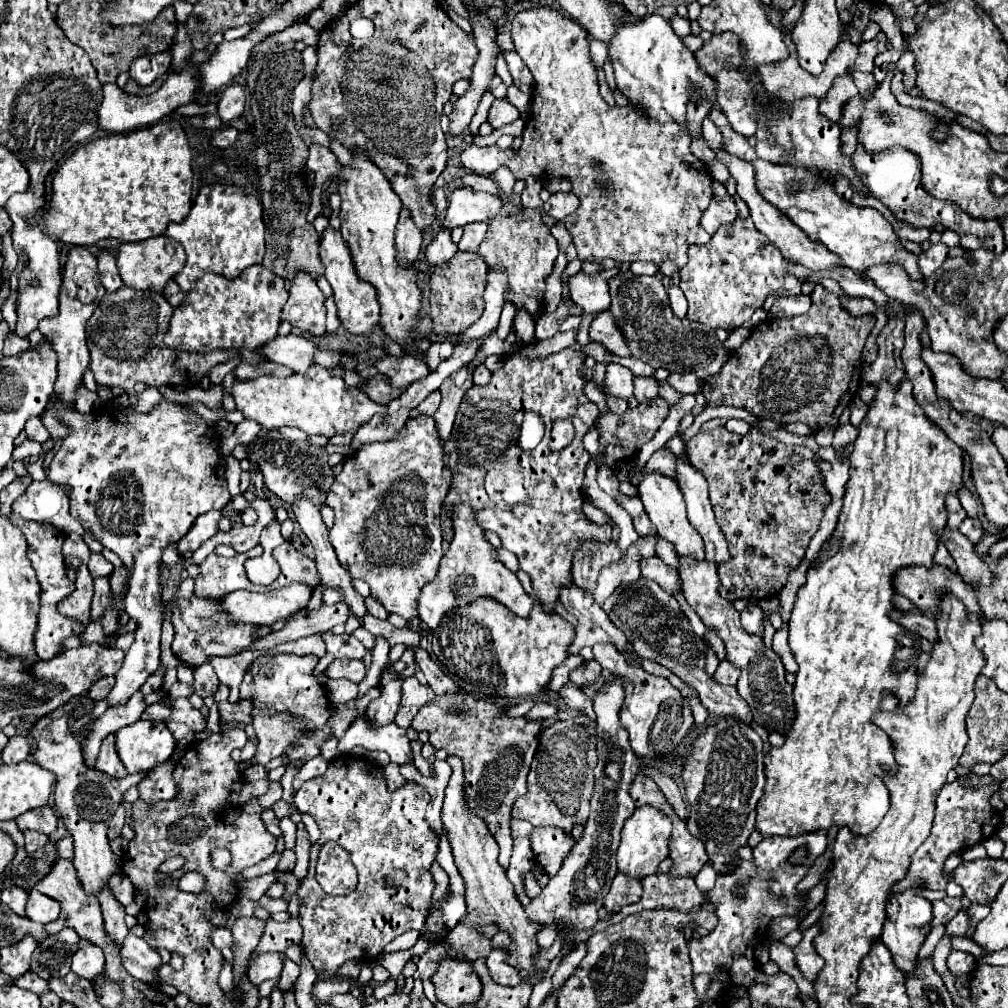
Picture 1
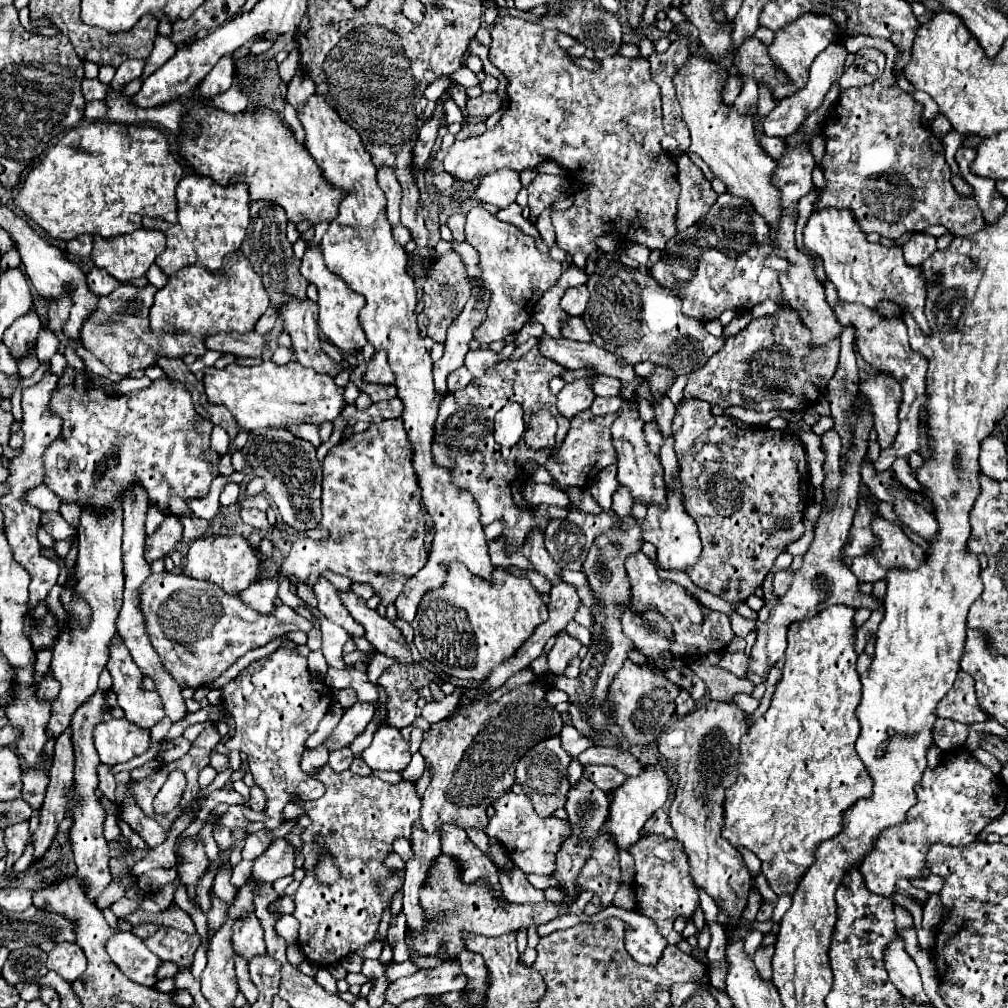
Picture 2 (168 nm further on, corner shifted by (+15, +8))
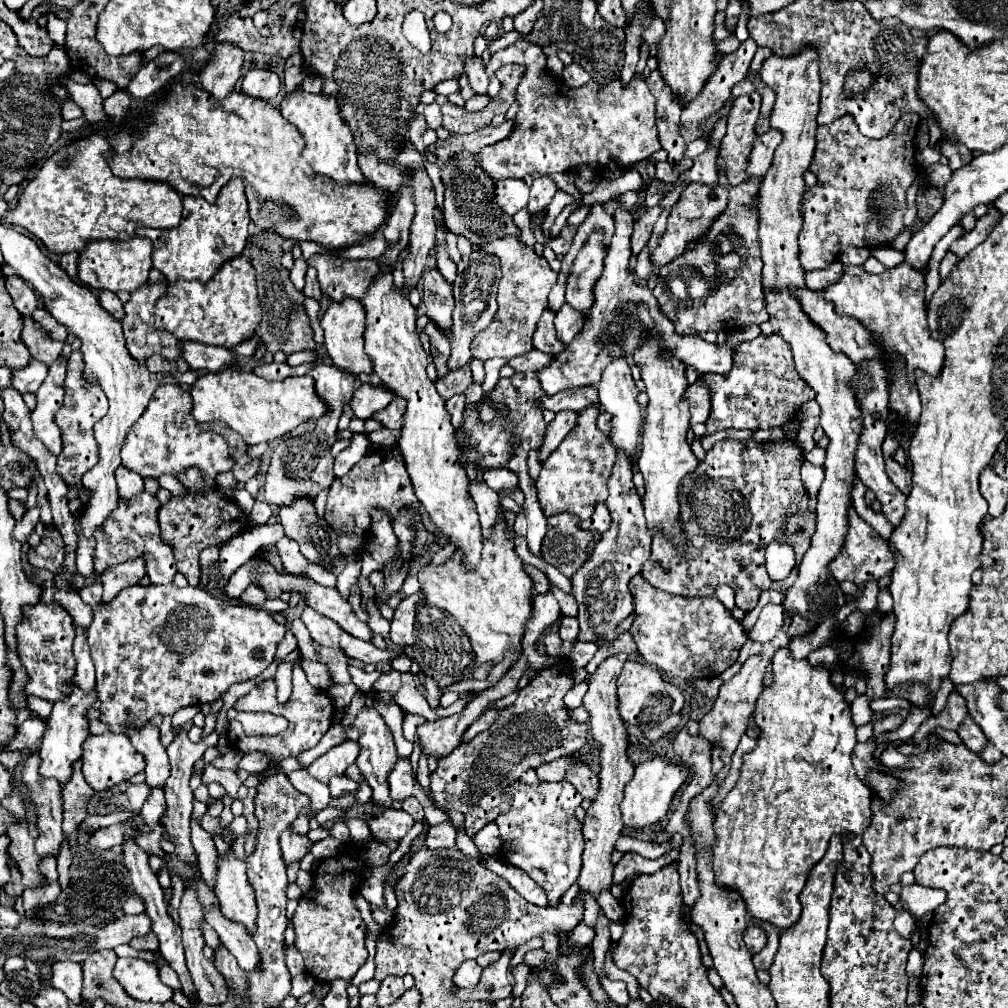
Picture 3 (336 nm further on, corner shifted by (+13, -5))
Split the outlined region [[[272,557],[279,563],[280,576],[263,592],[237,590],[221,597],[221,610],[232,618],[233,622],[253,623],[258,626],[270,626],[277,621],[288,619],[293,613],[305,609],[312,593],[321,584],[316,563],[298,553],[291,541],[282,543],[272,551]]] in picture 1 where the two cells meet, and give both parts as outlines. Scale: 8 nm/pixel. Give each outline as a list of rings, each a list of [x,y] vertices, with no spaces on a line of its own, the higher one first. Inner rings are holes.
[[[291,541],[276,547],[272,551],[272,557],[279,563],[281,572],[278,579],[269,585],[267,590],[279,589],[293,582],[301,582],[313,587],[321,584],[315,561],[298,553]]]
[[[293,582],[288,586],[279,589],[267,590],[263,592],[252,592],[237,590],[221,597],[221,610],[232,618],[233,622],[253,623],[258,626],[270,626],[277,621],[288,619],[293,613],[305,609],[310,601],[315,587],[301,582]]]

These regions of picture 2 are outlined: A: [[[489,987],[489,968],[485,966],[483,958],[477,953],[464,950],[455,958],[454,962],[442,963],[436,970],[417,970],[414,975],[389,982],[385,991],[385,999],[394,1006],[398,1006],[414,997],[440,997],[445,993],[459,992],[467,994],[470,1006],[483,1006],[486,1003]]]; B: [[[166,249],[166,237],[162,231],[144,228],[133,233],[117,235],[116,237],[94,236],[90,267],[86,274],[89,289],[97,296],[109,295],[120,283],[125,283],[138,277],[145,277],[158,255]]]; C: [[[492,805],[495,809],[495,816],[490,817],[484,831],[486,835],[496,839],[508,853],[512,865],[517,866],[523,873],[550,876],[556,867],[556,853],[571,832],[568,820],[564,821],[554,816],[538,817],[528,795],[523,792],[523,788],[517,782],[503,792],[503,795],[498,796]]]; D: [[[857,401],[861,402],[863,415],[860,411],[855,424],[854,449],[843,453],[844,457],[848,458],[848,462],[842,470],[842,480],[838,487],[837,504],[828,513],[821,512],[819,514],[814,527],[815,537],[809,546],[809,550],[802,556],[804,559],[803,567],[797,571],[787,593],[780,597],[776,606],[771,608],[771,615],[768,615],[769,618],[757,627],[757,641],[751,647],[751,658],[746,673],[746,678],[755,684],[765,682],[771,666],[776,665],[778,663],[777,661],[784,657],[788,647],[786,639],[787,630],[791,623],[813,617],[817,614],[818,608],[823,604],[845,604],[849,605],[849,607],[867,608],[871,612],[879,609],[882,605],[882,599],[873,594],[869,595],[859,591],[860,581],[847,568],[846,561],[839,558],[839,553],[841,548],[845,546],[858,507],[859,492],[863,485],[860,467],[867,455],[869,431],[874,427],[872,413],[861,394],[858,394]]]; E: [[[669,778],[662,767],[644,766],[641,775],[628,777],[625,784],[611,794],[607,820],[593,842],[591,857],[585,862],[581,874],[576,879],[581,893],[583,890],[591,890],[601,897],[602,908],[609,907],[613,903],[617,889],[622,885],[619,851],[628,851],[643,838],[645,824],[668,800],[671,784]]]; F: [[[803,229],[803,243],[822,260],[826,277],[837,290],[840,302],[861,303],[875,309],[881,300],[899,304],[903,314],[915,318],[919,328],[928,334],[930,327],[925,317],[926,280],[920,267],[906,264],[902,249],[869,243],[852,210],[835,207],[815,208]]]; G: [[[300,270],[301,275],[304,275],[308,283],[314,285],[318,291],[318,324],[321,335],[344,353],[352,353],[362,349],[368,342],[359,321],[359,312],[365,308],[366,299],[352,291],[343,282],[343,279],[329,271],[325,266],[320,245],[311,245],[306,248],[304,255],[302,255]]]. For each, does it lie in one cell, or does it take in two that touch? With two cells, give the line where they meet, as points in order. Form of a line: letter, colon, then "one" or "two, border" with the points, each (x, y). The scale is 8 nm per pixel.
A: two, border (456, 960), (466, 979), (463, 992)
B: two, border (91, 265), (93, 264), (105, 269), (120, 282)
C: one
D: one
E: two, border (603, 827), (612, 838), (619, 850)
F: one
G: one

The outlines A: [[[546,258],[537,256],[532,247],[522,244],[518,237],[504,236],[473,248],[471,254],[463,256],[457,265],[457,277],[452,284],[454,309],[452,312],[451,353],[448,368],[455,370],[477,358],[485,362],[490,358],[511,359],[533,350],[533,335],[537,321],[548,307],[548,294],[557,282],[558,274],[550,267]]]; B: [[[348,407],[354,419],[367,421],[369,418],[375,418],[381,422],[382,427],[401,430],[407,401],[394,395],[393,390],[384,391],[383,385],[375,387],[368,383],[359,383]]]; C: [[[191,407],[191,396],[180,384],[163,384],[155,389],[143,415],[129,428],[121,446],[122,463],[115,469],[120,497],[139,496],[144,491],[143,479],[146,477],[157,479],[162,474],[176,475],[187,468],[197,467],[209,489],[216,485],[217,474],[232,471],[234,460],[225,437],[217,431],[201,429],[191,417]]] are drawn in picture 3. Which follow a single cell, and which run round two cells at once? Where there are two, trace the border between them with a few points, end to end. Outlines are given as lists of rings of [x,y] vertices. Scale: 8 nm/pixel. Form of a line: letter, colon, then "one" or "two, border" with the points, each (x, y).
A: two, border (480, 248), (498, 259), (501, 275), (495, 296), (496, 312), (470, 342), (472, 357)
B: two, border (394, 395), (383, 407), (372, 417)
C: two, border (122, 462), (132, 469), (143, 478)

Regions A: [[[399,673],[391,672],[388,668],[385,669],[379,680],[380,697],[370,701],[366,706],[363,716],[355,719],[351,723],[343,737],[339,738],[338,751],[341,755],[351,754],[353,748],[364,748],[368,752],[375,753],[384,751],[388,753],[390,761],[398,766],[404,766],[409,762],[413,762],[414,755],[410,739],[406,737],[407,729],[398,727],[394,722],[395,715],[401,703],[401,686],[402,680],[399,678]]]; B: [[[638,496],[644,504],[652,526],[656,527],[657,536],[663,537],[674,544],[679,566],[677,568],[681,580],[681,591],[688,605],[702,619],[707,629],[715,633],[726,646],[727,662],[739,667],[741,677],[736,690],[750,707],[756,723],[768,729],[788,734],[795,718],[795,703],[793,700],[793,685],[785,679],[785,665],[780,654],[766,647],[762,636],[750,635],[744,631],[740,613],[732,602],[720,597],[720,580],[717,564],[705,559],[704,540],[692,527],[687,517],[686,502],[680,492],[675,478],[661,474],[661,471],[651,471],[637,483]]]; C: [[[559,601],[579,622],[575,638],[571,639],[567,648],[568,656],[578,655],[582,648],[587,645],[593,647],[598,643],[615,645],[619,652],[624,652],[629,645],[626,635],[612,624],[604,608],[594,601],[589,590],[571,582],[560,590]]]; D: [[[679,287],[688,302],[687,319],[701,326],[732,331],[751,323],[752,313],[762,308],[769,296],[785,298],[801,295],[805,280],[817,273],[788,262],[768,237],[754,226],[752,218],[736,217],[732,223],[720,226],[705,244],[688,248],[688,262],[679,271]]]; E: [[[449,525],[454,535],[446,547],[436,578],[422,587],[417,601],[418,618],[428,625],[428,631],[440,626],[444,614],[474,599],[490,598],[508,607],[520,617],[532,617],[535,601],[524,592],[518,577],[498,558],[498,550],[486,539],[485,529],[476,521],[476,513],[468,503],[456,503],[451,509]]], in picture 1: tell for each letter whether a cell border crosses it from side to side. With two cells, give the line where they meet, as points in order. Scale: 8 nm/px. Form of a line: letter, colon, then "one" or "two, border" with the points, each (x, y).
A: two, border (363, 715), (375, 727), (393, 722)
B: two, border (678, 556), (688, 555), (698, 559), (704, 558)
C: one
D: one
E: one

